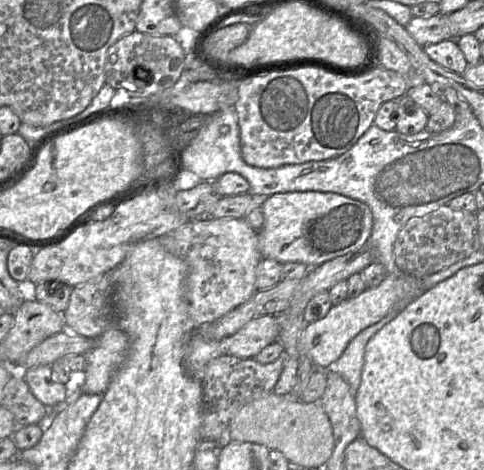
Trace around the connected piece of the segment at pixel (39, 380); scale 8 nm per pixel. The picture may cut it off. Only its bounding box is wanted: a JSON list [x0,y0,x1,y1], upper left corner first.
[23,365,67,407]

